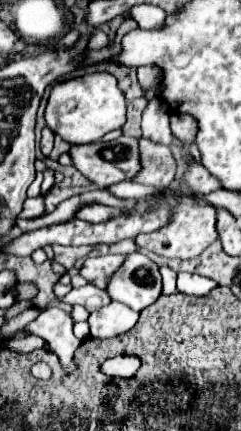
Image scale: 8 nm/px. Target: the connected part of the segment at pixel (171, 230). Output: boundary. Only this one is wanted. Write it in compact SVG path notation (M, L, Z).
M186 202L184 206L178 206L174 210L174 220L160 228L158 232L152 234L140 234L136 238L136 244L140 248L146 248L158 256L164 258L178 258L178 260L188 260L194 258L198 254L202 254L212 242L218 240L218 232L216 232L216 208L210 204L192 204Z

